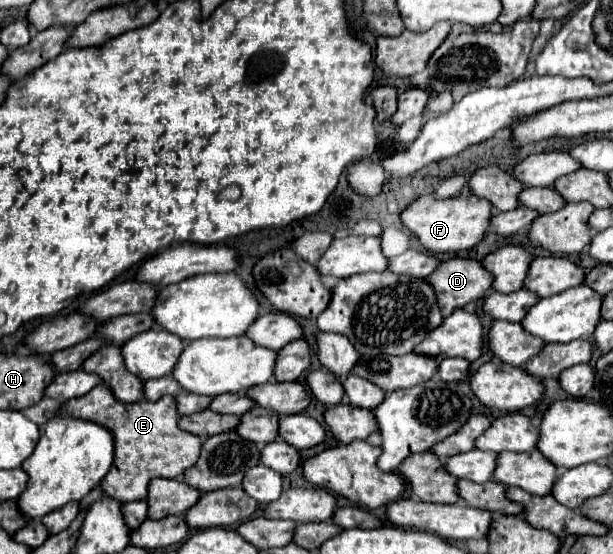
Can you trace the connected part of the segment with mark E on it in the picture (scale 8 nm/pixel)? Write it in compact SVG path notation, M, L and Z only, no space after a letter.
M94 386L88 394L78 396L74 400L68 400L62 404L60 412L72 416L72 418L84 418L88 422L96 422L104 428L108 428L114 436L114 462L106 478L100 482L100 488L106 496L118 500L118 502L134 502L146 498L146 488L152 478L178 478L182 470L192 466L198 460L198 450L202 440L194 438L194 434L186 434L178 428L178 412L174 410L174 398L160 398L158 402L134 402L134 404L120 404L114 400L110 390L106 386Z

